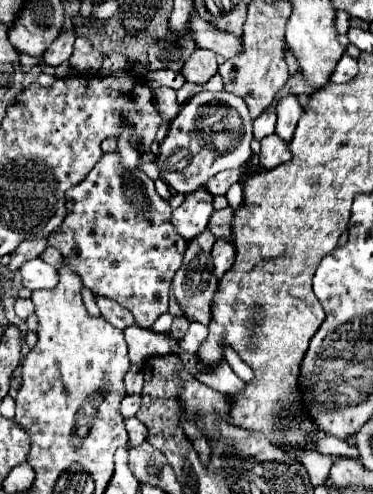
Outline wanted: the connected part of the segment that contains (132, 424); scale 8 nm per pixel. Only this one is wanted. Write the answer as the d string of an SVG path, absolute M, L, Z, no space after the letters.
M125 418L125 428L129 434L129 446L139 446L147 440L147 428L137 418Z

